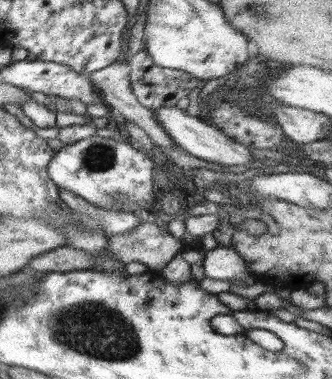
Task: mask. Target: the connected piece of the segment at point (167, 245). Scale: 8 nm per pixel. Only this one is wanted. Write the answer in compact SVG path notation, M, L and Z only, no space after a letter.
M145 222L138 224L134 230L130 232L122 232L122 234L107 234L108 248L106 251L110 253L110 257L118 259L118 261L125 265L129 262L142 262L153 272L160 273L176 254L182 252L182 239L175 238L167 229L167 223L162 226L156 225L156 223Z

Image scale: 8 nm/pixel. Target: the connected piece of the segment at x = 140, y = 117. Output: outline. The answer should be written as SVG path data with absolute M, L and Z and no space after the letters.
M116 62L115 64L106 66L106 68L102 68L102 70L98 70L98 72L92 72L88 78L95 89L102 92L102 102L112 111L116 119L123 120L126 118L126 120L130 120L130 122L136 122L140 128L144 128L146 132L148 132L150 138L158 148L162 147L168 148L168 150L181 150L181 148L172 141L172 137L166 133L166 130L162 128L160 121L156 119L156 111L142 106L140 101L133 94L129 82L129 72L130 66L128 66L128 64Z

